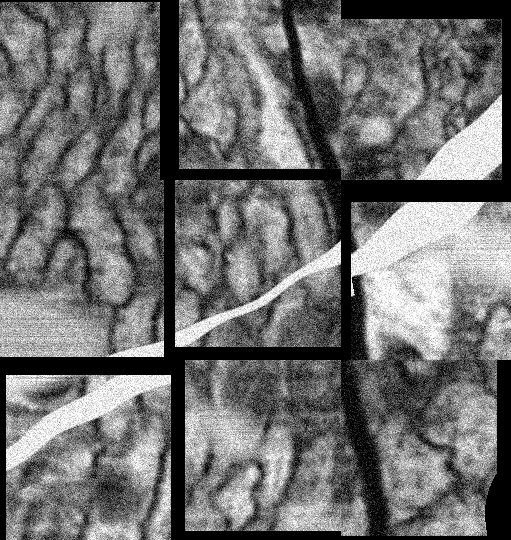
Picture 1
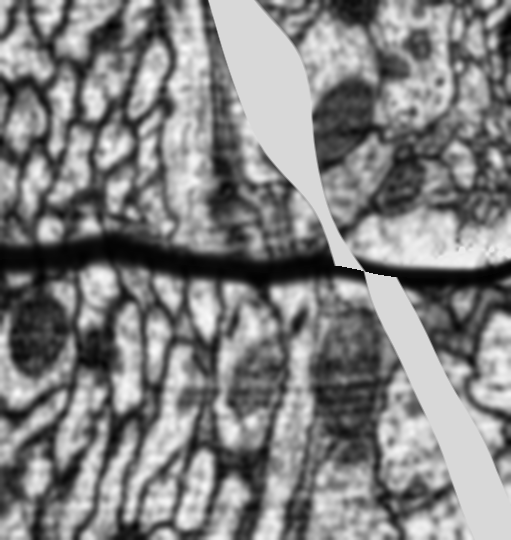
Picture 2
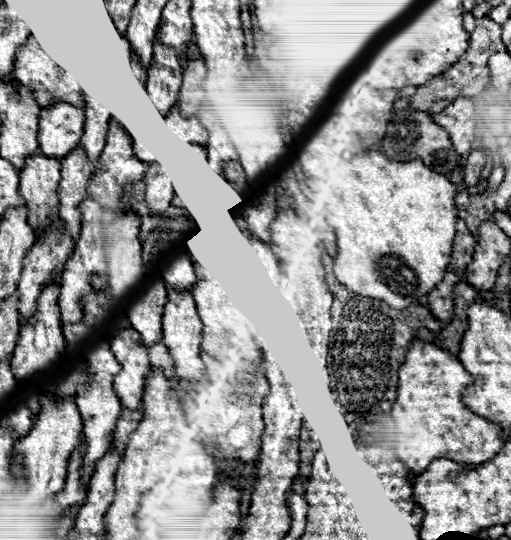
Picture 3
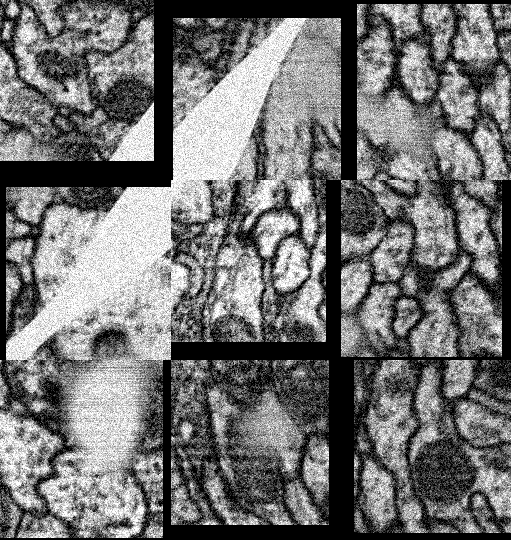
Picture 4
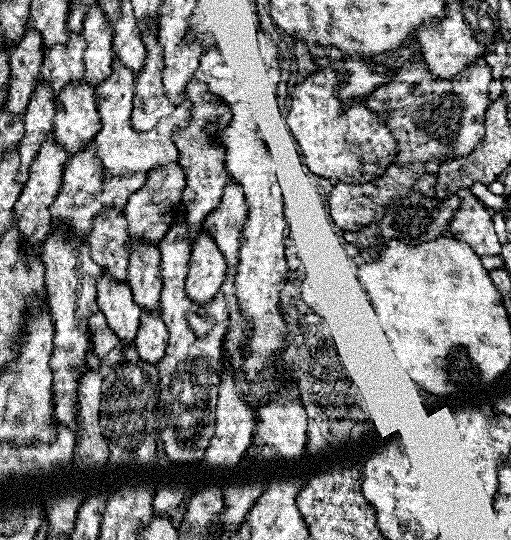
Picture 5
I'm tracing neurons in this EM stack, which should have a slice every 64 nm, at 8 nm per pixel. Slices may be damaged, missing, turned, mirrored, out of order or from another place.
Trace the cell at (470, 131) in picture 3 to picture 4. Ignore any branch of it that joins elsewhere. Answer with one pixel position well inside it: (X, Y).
(35, 193)

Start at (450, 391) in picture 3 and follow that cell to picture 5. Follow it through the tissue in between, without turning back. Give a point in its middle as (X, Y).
(405, 472)

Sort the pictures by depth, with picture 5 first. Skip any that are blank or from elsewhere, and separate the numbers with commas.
5, 4, 1, 2, 3

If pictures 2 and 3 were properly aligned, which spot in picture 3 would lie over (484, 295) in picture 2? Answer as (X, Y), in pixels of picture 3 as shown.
(468, 300)

